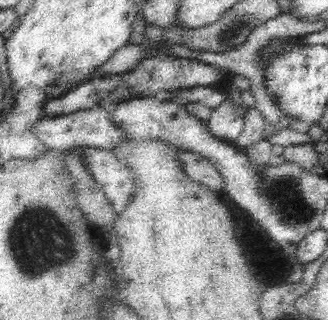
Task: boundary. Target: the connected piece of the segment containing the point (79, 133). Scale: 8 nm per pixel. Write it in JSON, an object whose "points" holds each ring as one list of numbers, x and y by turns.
{"points":[[112,104,109,108,94,106,90,109,80,110,63,116,44,116,39,119,32,128,34,135,46,144,48,150,69,150,76,147,94,147,104,150,112,150,124,140,130,140,122,130,110,121,111,113,115,108]]}

